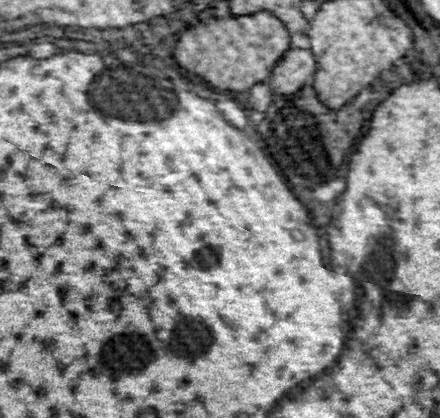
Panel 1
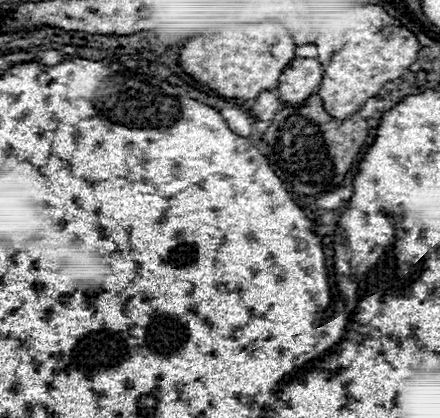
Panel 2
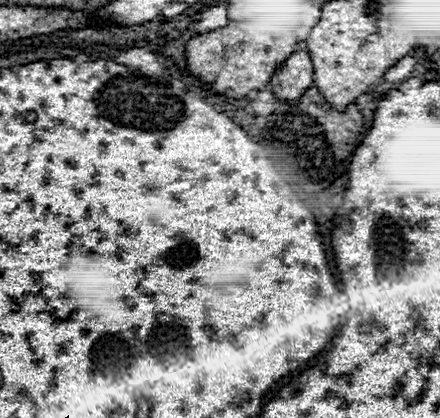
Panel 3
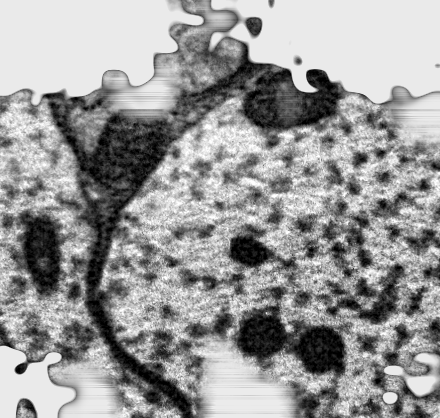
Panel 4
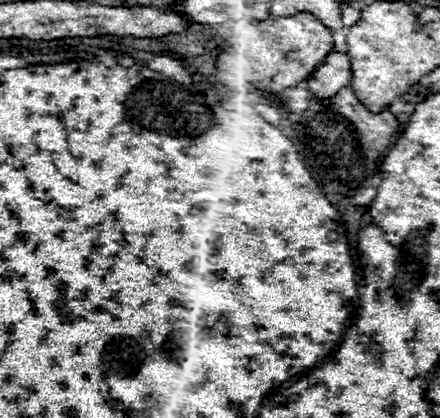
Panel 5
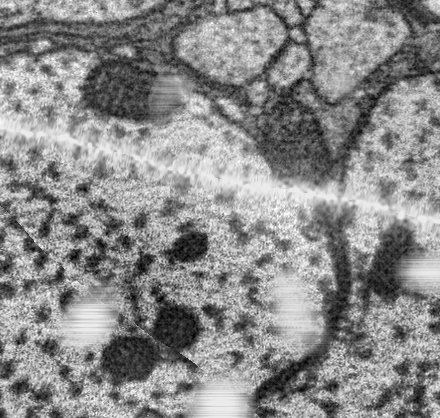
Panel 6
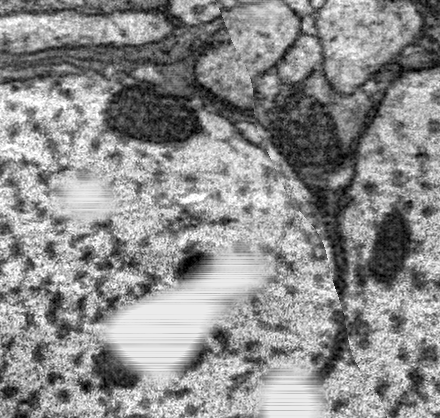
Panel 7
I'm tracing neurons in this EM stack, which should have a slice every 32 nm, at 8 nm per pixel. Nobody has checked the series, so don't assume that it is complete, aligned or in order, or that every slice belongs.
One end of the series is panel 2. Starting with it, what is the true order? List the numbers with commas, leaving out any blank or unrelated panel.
2, 1, 6, 7, 5, 4, 3

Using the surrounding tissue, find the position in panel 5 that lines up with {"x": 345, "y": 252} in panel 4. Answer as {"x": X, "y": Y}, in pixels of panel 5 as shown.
{"x": 105, "y": 258}

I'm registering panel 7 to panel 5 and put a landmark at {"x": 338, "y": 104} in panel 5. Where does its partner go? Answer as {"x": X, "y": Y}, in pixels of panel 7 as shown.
{"x": 310, "y": 87}

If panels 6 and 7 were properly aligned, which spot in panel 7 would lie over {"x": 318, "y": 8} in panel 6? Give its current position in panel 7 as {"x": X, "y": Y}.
{"x": 330, "y": 2}

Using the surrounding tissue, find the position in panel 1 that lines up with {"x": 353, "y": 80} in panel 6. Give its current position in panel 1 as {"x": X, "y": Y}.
{"x": 355, "y": 84}

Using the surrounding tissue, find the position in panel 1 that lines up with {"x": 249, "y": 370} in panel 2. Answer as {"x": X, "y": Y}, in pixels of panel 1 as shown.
{"x": 247, "y": 390}

